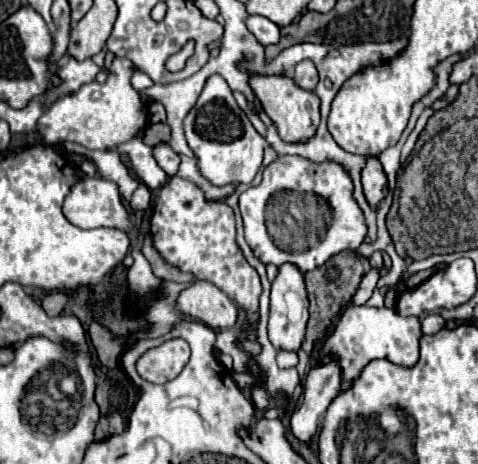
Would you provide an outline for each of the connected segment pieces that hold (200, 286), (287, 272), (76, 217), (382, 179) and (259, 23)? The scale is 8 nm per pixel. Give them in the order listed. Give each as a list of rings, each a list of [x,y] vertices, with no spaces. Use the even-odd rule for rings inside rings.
[[[194,281],[180,291],[174,307],[182,315],[194,317],[212,329],[230,329],[238,321],[236,305],[210,281]]]
[[[284,263],[278,267],[278,275],[272,283],[272,293],[270,293],[268,337],[272,345],[276,349],[298,351],[304,339],[306,321],[308,321],[308,297],[306,297],[306,287],[304,287],[304,275],[300,269],[296,269],[296,265]]]
[[[86,177],[80,179],[76,185],[72,185],[68,197],[64,199],[64,217],[80,229],[98,229],[98,227],[112,227],[112,229],[124,229],[124,233],[130,231],[130,219],[122,205],[118,187],[102,177]]]
[[[378,157],[366,159],[366,165],[362,169],[362,187],[364,187],[364,197],[370,203],[370,207],[376,207],[384,199],[384,195],[386,195],[386,175],[382,171]]]
[[[250,15],[246,19],[246,25],[250,29],[250,33],[254,33],[254,37],[262,43],[262,45],[270,45],[270,43],[278,43],[280,39],[280,27],[272,21],[268,21],[268,17],[260,17],[260,15]]]

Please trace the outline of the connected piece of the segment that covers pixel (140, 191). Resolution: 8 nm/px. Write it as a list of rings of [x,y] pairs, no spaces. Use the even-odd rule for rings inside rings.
[[[140,185],[140,187],[136,189],[132,201],[130,201],[130,207],[132,207],[134,211],[144,211],[144,209],[148,209],[148,205],[150,205],[150,191],[148,191],[146,185]]]

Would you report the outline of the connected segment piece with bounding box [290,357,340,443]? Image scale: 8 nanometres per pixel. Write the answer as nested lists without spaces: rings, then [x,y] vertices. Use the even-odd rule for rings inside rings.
[[[332,357],[332,361],[328,361],[328,365],[318,363],[310,369],[310,373],[304,379],[304,401],[300,405],[300,409],[292,415],[290,419],[290,429],[292,433],[300,439],[300,441],[310,441],[312,435],[318,429],[318,423],[322,419],[322,415],[326,413],[326,407],[330,405],[330,401],[340,393],[340,365],[336,365],[336,357]]]

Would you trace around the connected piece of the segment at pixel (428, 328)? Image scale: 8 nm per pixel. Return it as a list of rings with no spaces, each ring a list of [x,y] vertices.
[[[426,315],[420,319],[420,325],[422,325],[422,333],[430,335],[430,333],[440,331],[446,325],[446,321],[440,315]]]

